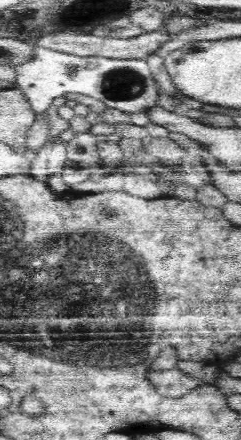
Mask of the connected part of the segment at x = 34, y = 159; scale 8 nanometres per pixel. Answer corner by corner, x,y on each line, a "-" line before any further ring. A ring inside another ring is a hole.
47,136
45,144
30,157
31,174
40,180
47,180
49,175
60,174
67,163
66,140
61,136

